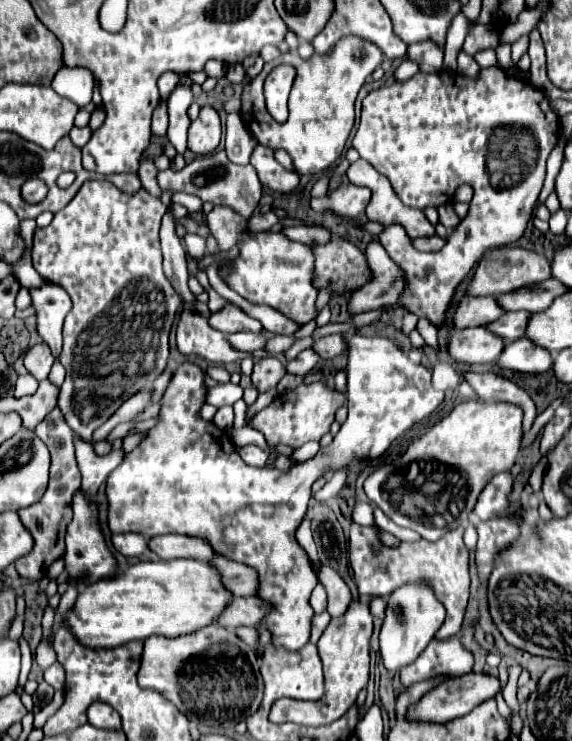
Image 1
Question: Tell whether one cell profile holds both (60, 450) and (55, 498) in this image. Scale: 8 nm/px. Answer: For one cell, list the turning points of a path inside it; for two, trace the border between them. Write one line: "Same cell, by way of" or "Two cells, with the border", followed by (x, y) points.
Same cell, by way of (66, 474)

